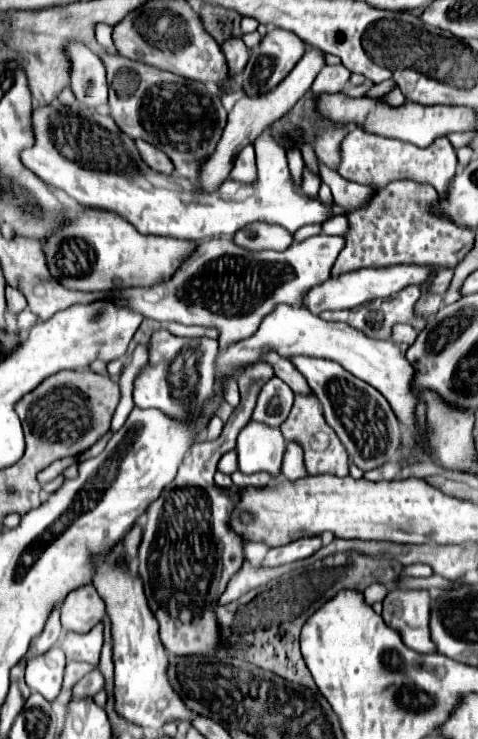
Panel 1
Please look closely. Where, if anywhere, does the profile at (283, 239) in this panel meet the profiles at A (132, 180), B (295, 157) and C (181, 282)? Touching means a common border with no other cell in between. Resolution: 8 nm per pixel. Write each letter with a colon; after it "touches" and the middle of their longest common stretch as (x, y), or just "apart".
A: touches (264, 223)
B: apart
C: touches (260, 248)

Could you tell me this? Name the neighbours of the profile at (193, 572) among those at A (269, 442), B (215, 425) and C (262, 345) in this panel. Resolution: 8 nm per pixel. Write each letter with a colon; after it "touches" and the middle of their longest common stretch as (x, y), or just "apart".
A: touches (240, 432)
B: touches (217, 437)
C: touches (241, 365)

